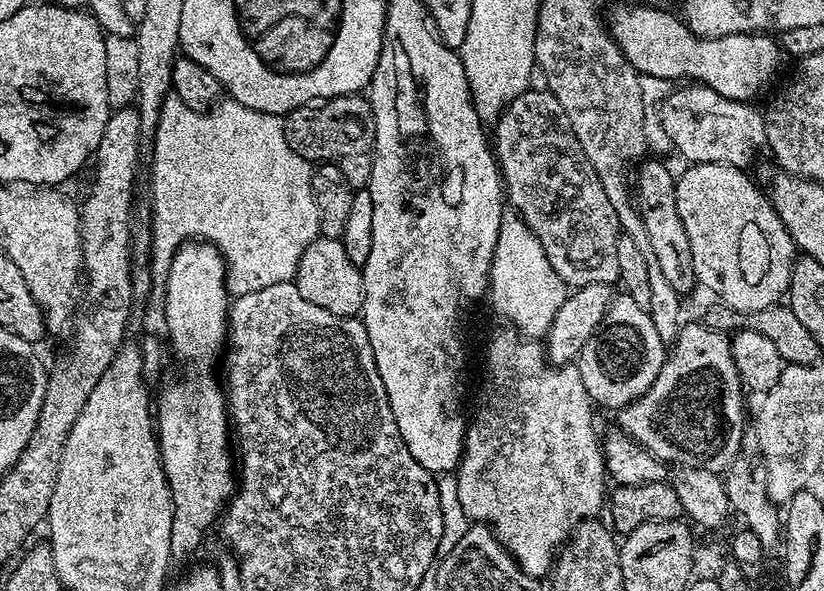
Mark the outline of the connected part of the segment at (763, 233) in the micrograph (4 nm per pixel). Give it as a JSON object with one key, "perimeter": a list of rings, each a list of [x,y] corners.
{"perimeter":[[[693,164],[685,167],[684,173],[679,173],[676,181],[676,201],[678,202],[678,218],[682,218],[682,226],[686,226],[686,238],[690,238],[690,258],[694,258],[694,274],[699,287],[709,288],[717,296],[719,303],[725,308],[733,308],[736,312],[757,312],[767,308],[779,305],[785,299],[790,278],[792,277],[792,268],[796,265],[798,259],[798,249],[796,243],[790,238],[782,218],[774,210],[772,201],[759,188],[754,181],[747,175],[745,169],[735,168],[729,164]]]}

